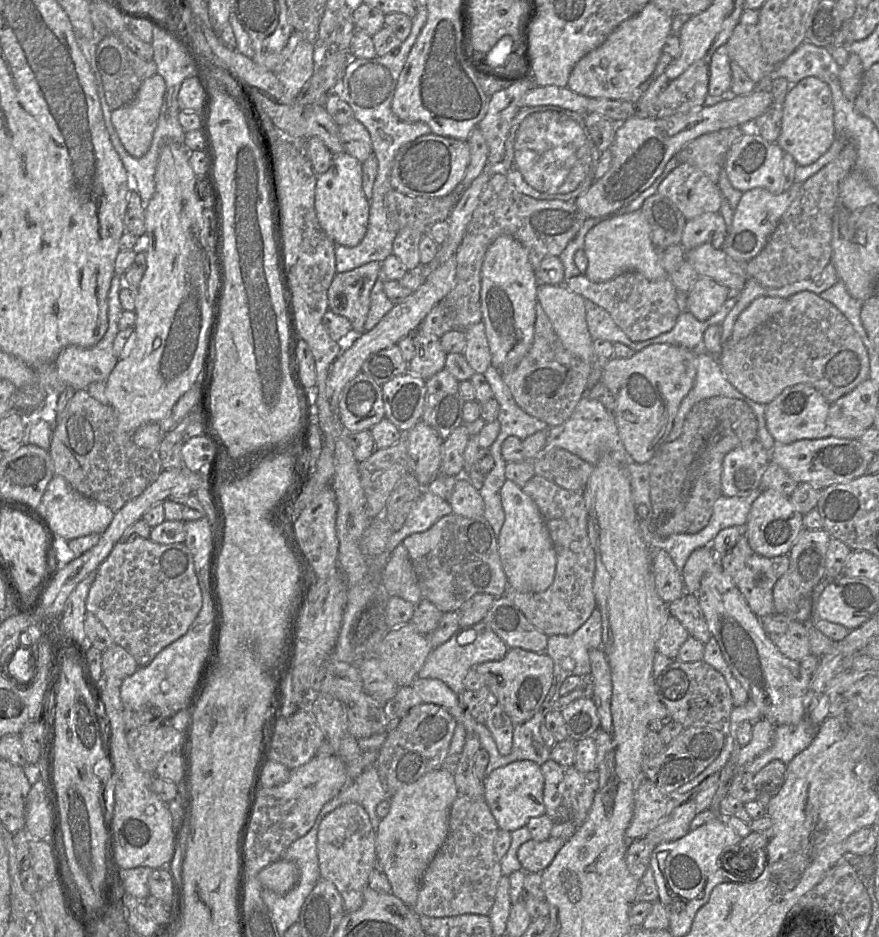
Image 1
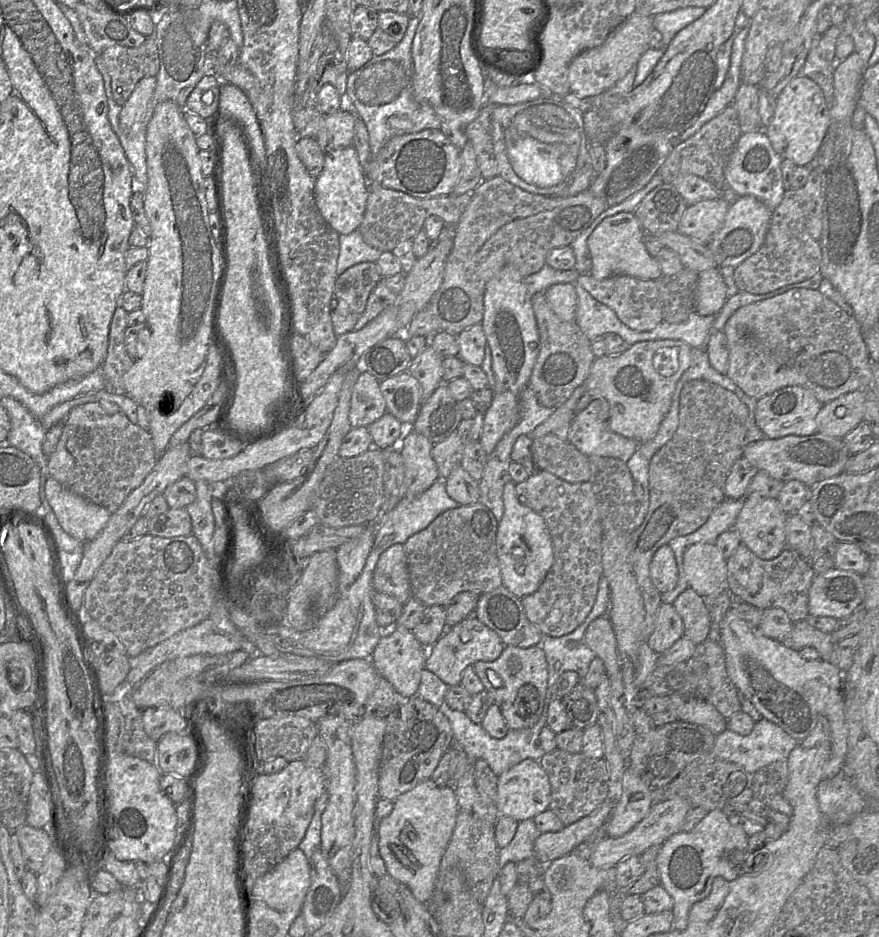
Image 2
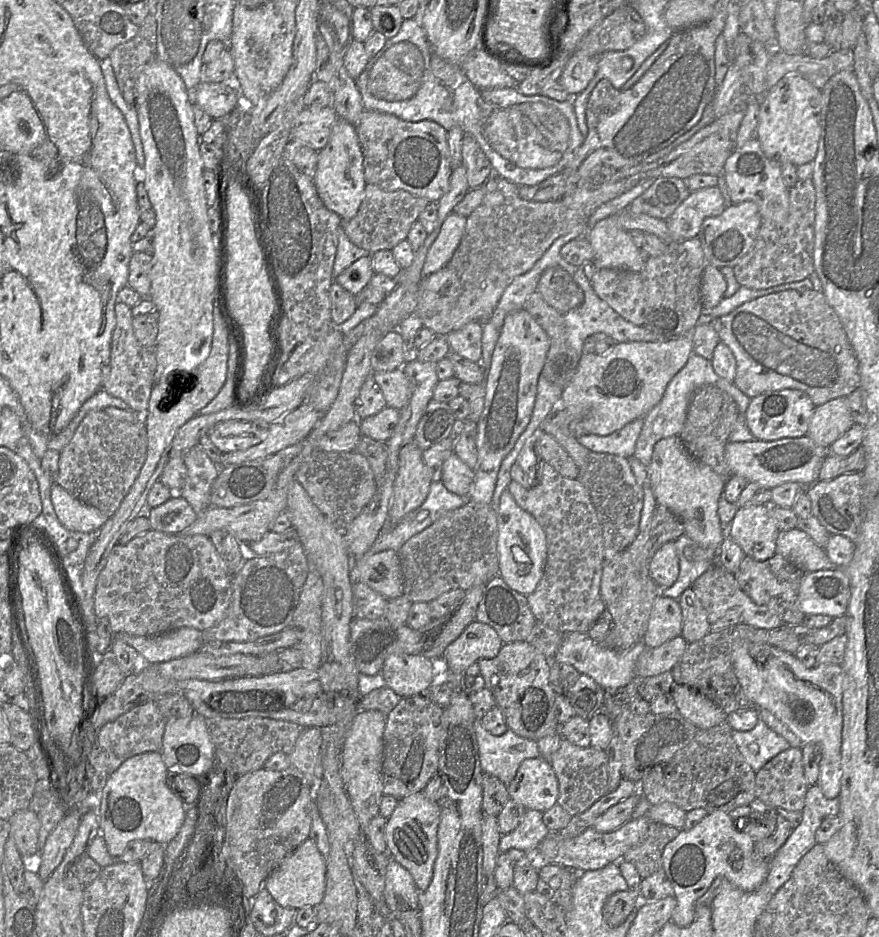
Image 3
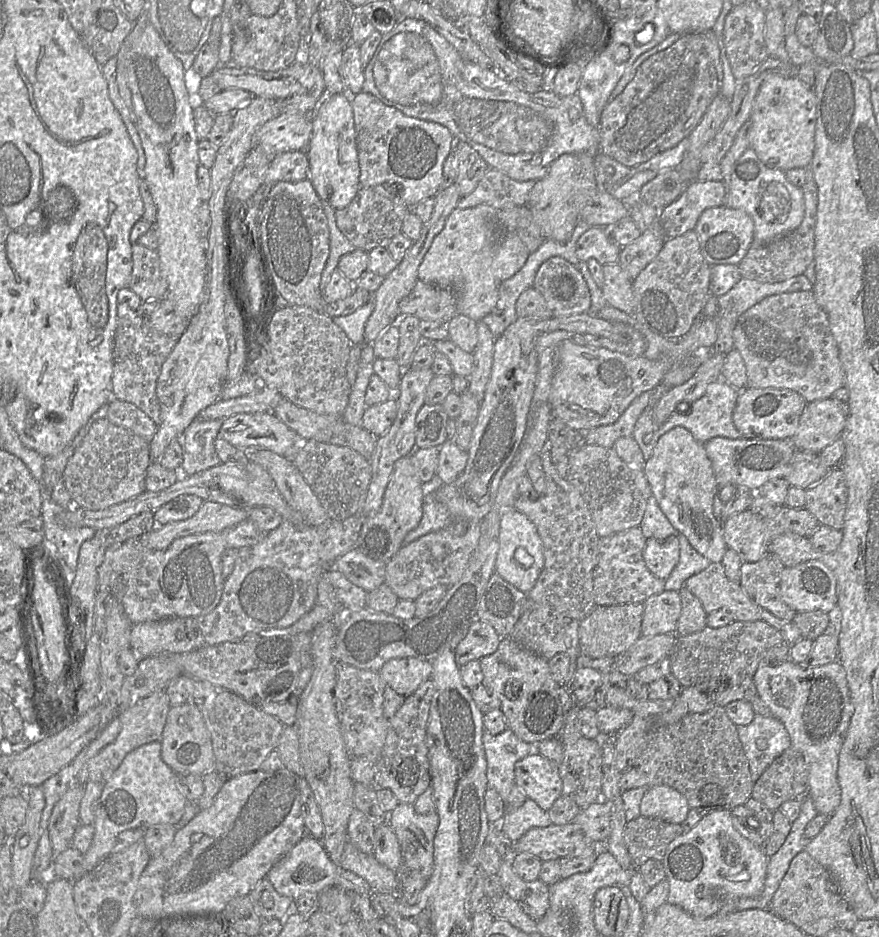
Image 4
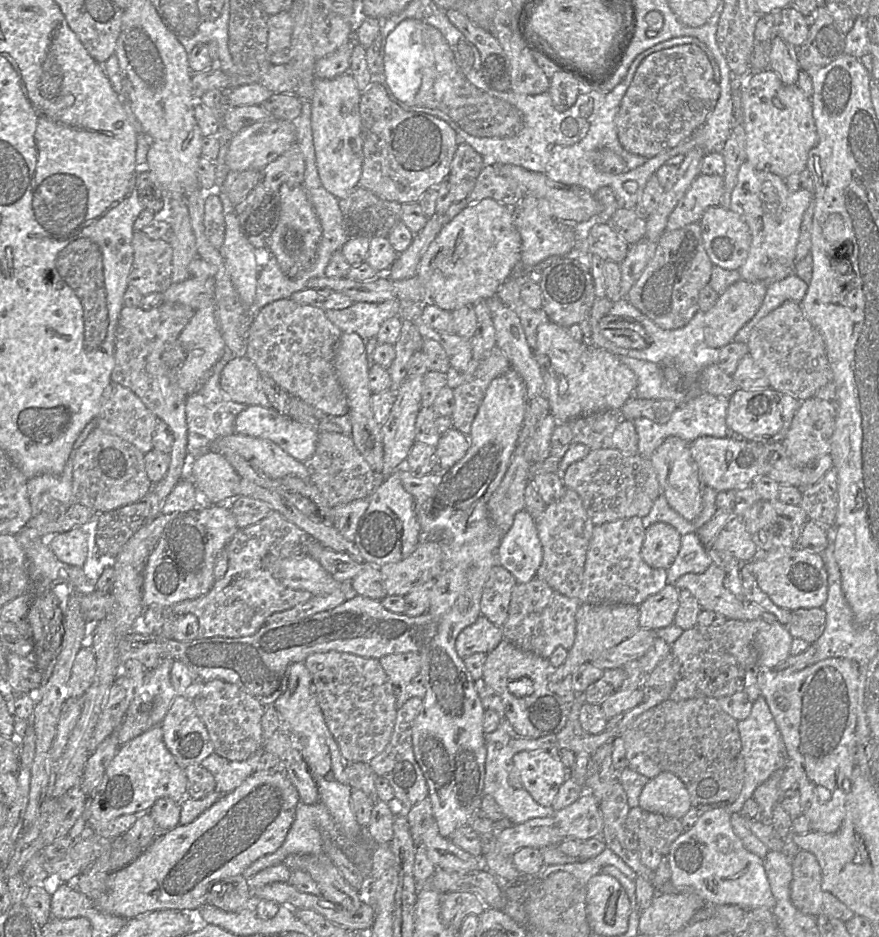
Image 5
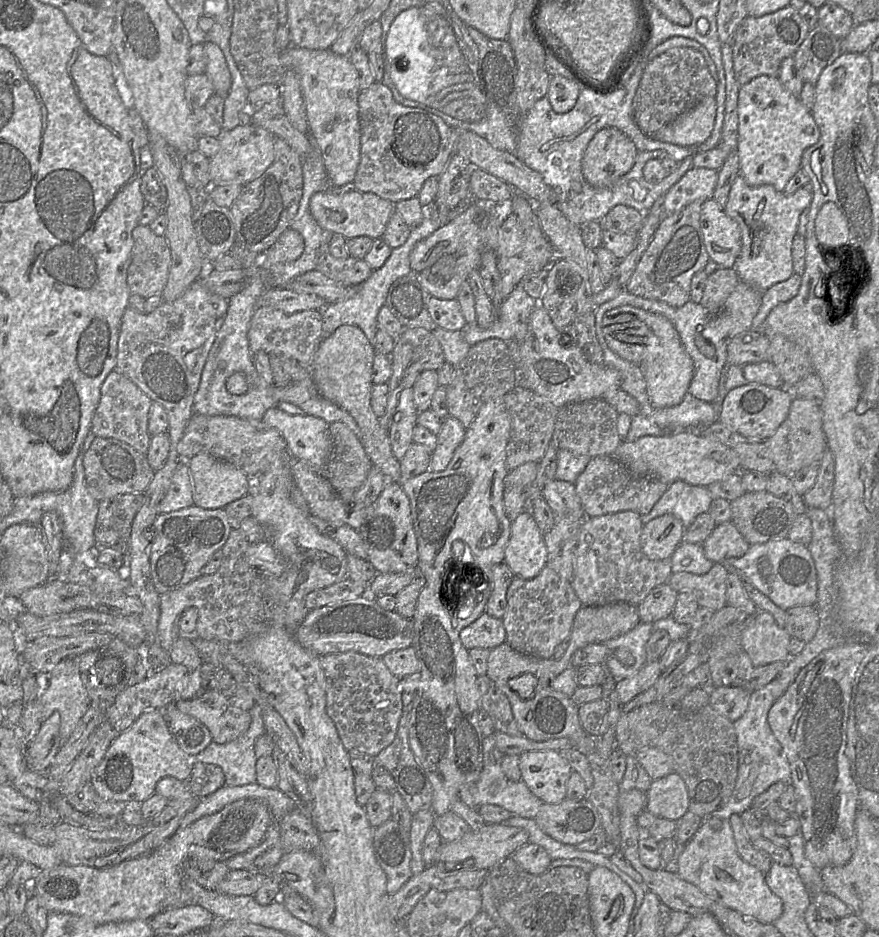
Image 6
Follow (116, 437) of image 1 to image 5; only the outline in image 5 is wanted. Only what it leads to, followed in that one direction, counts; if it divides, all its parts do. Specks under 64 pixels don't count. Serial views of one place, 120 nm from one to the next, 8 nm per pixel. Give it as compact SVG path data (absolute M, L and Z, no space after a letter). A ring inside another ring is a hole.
M95 427L76 451L73 461L72 492L76 503L96 513L107 512L143 499L152 487L144 464L144 453L130 442Z

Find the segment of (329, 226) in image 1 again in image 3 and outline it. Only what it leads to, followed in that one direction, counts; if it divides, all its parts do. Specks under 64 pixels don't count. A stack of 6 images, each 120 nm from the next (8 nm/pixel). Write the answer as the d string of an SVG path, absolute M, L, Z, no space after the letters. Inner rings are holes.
M338 117L332 127L328 143L318 151L313 181L324 205L338 214L343 221L349 221L357 214L367 184L364 177L363 153L355 127L344 118Z

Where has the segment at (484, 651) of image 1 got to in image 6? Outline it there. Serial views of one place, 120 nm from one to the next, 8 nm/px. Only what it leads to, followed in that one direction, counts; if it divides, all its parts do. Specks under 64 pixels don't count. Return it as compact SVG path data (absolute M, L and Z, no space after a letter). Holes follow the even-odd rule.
M484 612L463 628L459 637L467 650L473 648L491 650L506 642L506 631L502 619L491 617Z

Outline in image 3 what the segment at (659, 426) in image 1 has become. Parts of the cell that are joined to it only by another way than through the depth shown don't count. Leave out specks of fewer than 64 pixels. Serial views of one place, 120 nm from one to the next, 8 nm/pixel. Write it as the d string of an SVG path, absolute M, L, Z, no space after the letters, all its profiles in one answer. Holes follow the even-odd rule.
M693 336L663 342L625 342L605 354L583 353L575 375L563 389L560 406L583 422L586 434L607 436L645 415L661 400L673 377L694 353Z

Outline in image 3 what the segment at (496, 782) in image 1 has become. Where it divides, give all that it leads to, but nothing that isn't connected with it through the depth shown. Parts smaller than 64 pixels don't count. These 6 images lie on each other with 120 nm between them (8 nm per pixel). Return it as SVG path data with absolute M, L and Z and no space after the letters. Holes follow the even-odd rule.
M541 756L525 759L507 785L507 790L509 799L526 810L544 813L557 803L558 779L547 759Z

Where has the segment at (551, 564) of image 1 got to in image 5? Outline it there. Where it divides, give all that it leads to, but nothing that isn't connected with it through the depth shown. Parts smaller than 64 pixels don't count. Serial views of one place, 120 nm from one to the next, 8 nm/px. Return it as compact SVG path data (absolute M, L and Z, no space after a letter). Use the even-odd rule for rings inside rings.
M526 510L515 514L508 532L502 537L497 550L497 563L508 570L517 583L527 583L537 574L543 558L543 549L538 537L535 520Z

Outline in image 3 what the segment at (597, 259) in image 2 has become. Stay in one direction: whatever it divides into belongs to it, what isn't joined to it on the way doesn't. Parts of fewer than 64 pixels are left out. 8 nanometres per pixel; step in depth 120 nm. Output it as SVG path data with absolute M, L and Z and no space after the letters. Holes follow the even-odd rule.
M619 214L606 217L588 230L587 239L599 269L623 269L641 273L646 256L633 243L629 231L619 223Z

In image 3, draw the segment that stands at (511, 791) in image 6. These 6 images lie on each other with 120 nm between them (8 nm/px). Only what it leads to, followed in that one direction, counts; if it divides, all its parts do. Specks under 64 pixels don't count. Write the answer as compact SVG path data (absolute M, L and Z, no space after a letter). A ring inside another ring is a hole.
M476 719L474 730L482 771L497 777L505 785L515 777L525 759L540 756L537 741L521 737L509 728L503 735L495 736ZM526 810L518 827L500 836L499 852L506 853L509 849L516 848L527 854L533 854L549 832L543 822L542 812Z

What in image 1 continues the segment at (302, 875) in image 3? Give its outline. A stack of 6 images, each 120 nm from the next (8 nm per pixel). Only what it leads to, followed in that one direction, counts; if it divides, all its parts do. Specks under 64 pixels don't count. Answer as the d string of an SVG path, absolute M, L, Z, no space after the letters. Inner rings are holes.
M279 859L261 870L257 878L263 888L285 894L298 882L299 869L295 863Z

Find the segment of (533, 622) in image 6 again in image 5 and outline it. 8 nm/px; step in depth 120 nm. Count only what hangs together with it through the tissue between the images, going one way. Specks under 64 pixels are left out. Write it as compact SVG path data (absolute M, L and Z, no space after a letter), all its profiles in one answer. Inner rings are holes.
M537 576L527 583L517 583L512 589L508 618L501 628L504 639L545 659L548 659L557 647L568 651L574 644L575 615L580 604L579 599L560 594Z

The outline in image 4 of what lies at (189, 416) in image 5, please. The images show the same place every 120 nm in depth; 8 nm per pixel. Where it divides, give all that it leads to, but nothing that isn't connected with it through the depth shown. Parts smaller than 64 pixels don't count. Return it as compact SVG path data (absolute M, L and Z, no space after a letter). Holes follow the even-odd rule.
M198 416L182 434L183 462L181 475L193 475L221 463L214 441L224 419L205 421Z

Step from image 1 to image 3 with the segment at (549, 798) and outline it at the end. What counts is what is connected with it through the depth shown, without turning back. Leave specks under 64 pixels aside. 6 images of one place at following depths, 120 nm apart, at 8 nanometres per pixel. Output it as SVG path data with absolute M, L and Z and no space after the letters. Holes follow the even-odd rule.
M565 738L549 758L557 779L559 794L557 803L572 817L587 811L595 802L609 792L608 757L604 750L594 747L579 747Z

